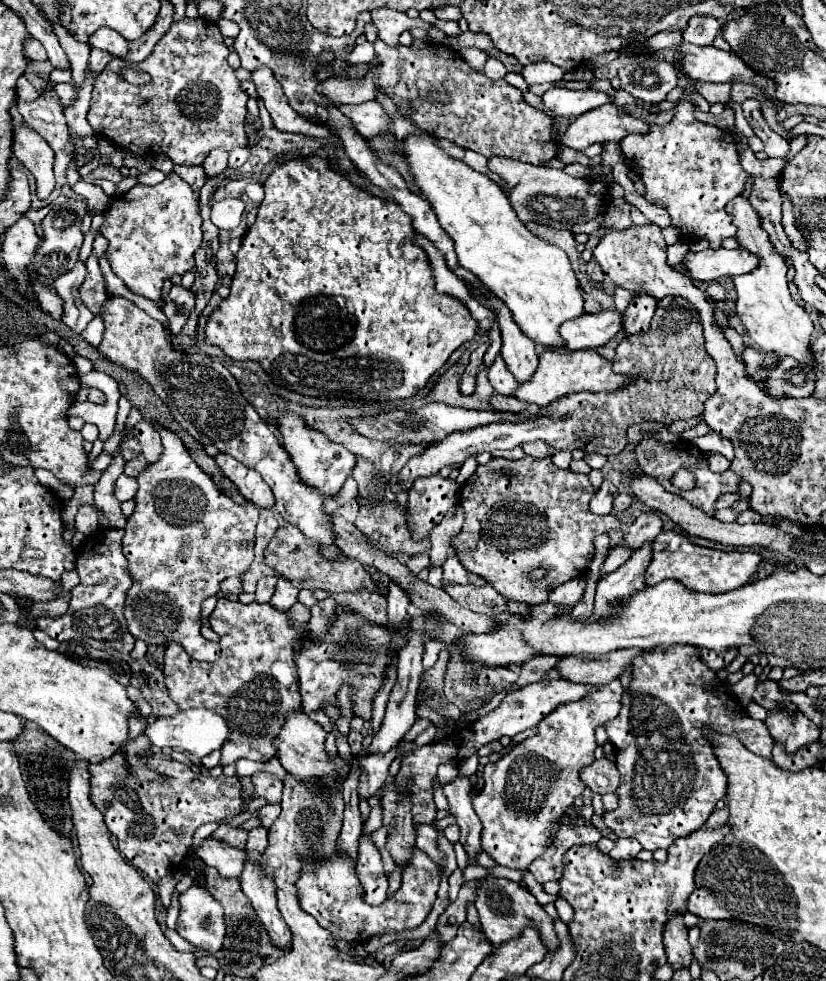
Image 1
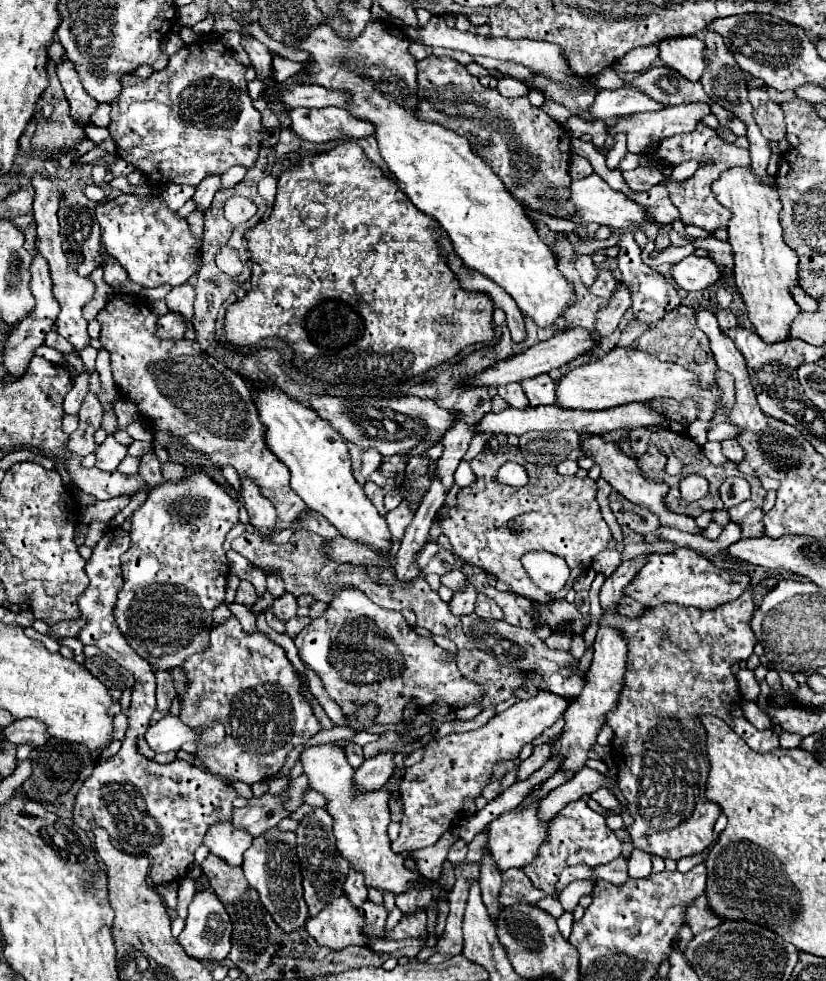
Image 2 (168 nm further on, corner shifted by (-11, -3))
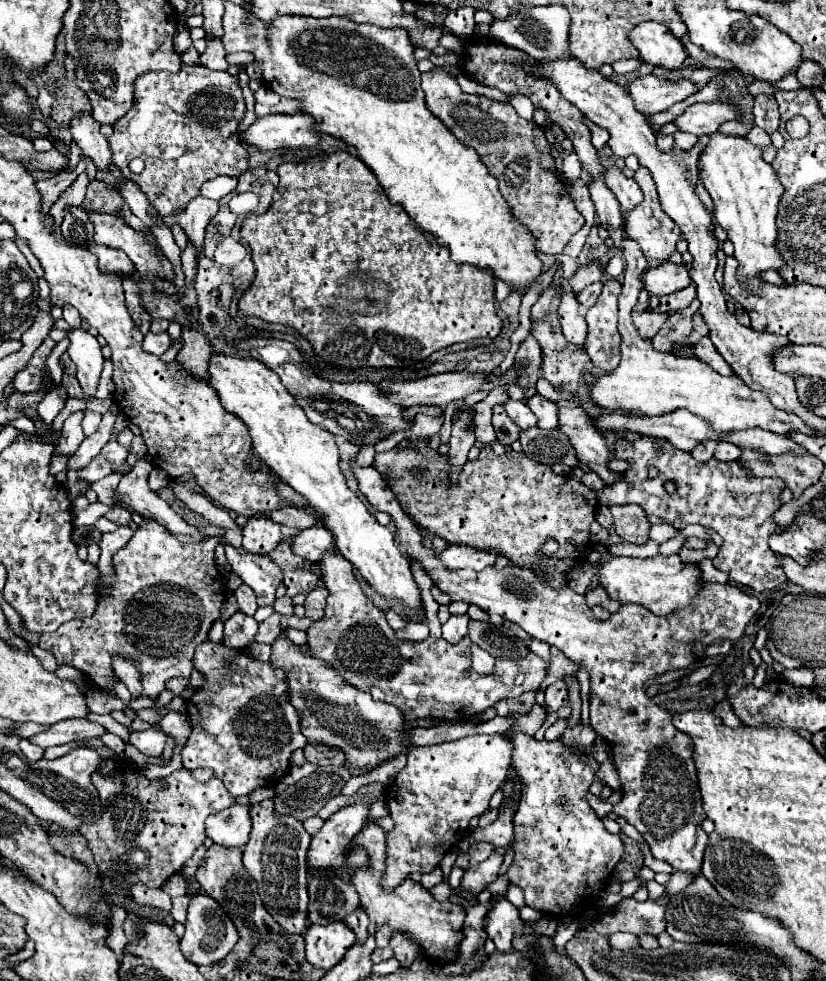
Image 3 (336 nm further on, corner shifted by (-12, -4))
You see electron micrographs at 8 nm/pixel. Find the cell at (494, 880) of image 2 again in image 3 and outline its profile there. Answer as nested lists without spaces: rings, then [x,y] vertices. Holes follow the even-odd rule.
[[[493,897],[485,915],[485,931],[493,939],[497,951],[511,951],[511,939],[515,933],[523,933],[525,923],[519,917],[519,909],[507,901],[507,897]]]

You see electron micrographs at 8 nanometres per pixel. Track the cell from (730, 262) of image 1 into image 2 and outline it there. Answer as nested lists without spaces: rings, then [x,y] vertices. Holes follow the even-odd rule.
[[[690,254],[682,262],[672,266],[670,276],[680,288],[698,292],[714,286],[722,278],[722,268],[718,268],[710,258],[698,258]]]

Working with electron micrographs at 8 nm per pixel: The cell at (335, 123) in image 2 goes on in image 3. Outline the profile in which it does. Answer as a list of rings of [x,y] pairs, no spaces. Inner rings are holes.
[[[307,113],[293,115],[267,115],[257,119],[247,131],[241,133],[243,143],[255,145],[259,149],[279,149],[279,147],[317,147],[321,143],[323,133],[319,131],[319,123]]]

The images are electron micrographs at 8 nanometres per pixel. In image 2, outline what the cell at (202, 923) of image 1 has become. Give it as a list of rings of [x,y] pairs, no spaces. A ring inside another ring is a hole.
[[[208,890],[194,894],[194,900],[190,902],[190,908],[188,908],[186,928],[180,932],[178,942],[188,956],[200,962],[222,962],[228,956],[232,946],[232,922],[224,904],[216,898],[216,894]]]

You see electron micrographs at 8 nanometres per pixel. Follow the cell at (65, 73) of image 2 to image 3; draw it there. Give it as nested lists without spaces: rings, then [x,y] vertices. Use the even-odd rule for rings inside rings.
[[[77,113],[69,123],[73,141],[79,145],[81,153],[91,157],[97,169],[109,169],[109,165],[113,163],[111,149],[109,149],[107,139],[101,135],[99,127],[101,123],[95,121],[91,113]]]

